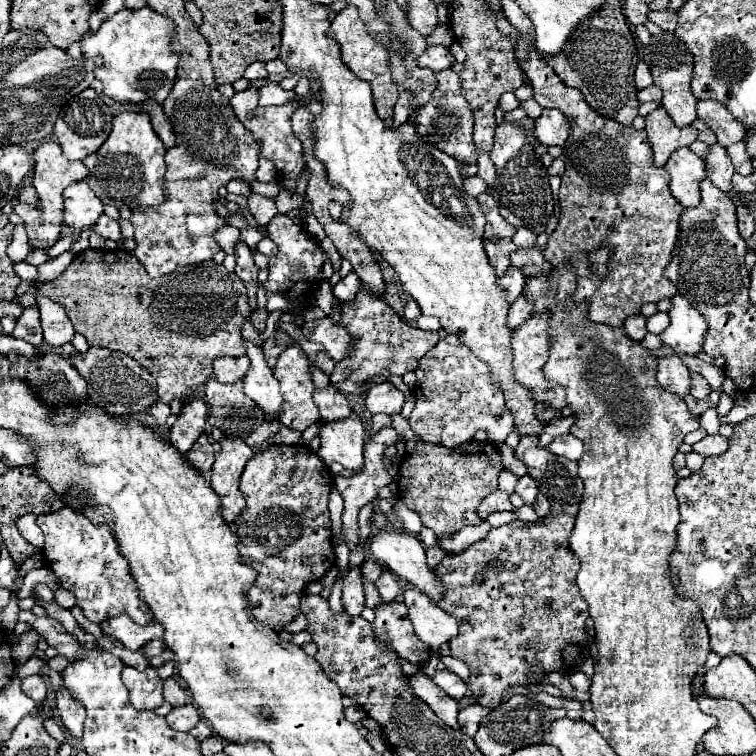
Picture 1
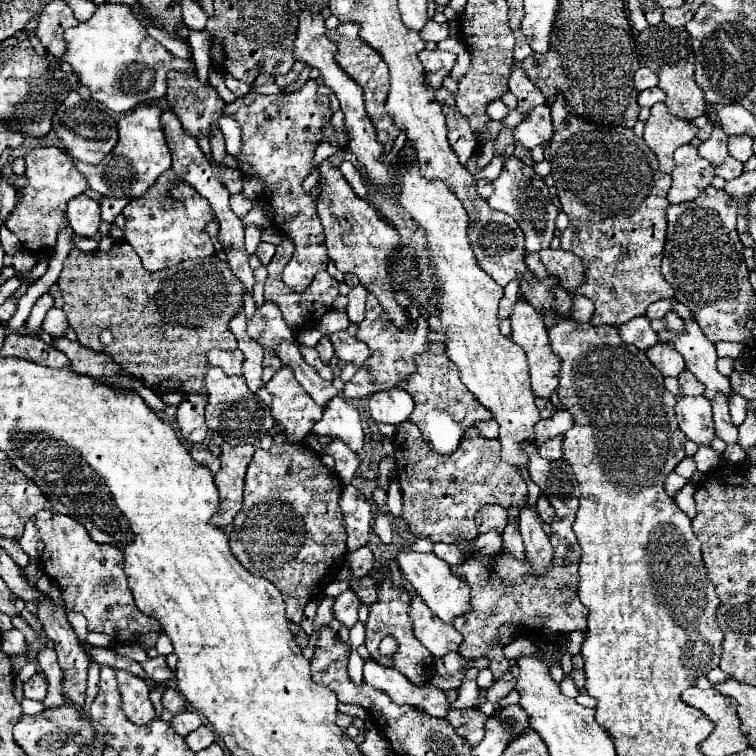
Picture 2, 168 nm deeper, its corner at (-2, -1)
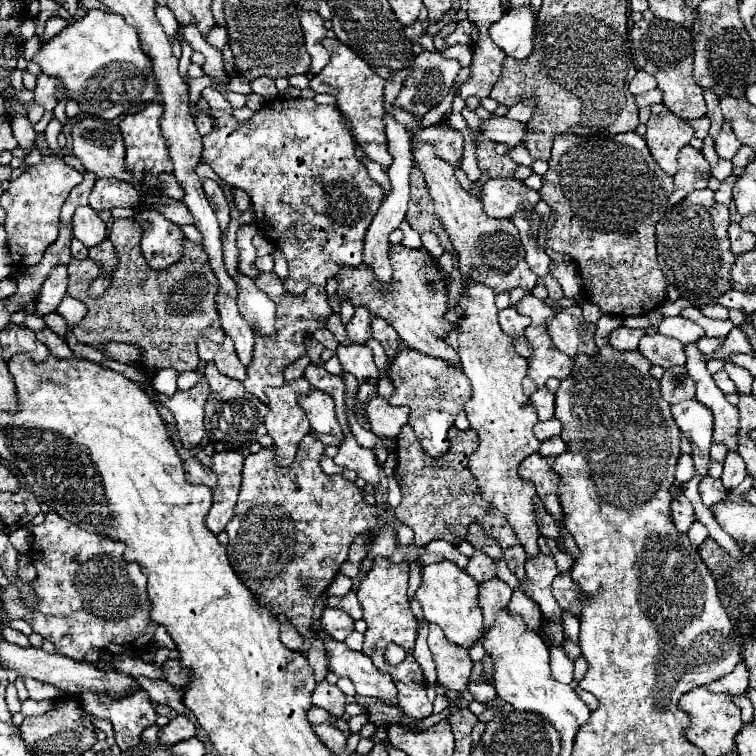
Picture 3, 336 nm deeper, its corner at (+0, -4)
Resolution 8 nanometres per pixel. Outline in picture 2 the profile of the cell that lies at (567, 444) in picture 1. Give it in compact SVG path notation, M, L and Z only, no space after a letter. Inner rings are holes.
M558 435L558 437L542 443L542 445L538 447L538 453L540 453L542 457L546 457L546 459L560 459L560 457L562 457L562 439L564 439L564 437Z

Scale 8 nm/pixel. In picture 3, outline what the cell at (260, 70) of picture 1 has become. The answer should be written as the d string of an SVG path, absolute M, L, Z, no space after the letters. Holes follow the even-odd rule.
M262 76L251 82L251 88L254 93L260 94L261 96L279 95L274 80L266 76Z

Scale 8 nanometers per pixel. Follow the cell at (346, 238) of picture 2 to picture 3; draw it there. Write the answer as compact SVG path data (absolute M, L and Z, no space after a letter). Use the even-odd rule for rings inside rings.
M392 244L390 246L390 262L392 262L392 282L382 284L374 276L372 268L366 264L360 266L348 266L344 264L338 272L338 294L342 300L350 298L354 306L366 306L372 314L382 316L388 320L388 324L398 332L400 340L414 350L420 350L430 356L438 356L442 360L448 360L450 364L458 366L458 356L456 352L444 342L444 336L452 330L452 324L444 320L446 314L446 280L440 280L436 260L426 252L426 250L410 250L404 248L402 244ZM414 256L414 262L412 258ZM428 282L436 282L436 286L430 290Z

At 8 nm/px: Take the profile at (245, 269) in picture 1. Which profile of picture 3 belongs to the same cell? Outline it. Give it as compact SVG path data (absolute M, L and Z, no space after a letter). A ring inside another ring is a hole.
M204 180L202 184L204 184L204 192L206 192L206 196L208 196L208 202L210 202L212 208L216 210L220 228L222 228L222 232L226 234L226 230L228 230L228 222L230 222L230 208L228 208L226 196L224 196L222 188L220 188L214 180Z

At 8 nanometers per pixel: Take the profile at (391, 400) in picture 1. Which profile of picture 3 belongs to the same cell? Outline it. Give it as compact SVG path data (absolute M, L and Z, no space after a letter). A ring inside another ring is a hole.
M372 398L366 406L366 414L368 414L368 422L370 422L374 434L396 438L400 434L402 426L408 422L410 408L392 406L384 398Z

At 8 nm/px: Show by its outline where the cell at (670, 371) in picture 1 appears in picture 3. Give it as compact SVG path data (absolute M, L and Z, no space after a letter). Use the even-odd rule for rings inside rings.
M654 334L654 336L644 336L638 346L640 354L646 356L654 366L662 368L672 368L672 366L684 366L686 356L684 356L684 344L680 340Z

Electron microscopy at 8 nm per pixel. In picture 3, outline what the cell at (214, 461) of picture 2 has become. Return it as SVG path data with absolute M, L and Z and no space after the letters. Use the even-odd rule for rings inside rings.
M194 456L184 462L184 472L186 472L186 480L192 484L206 484L210 488L216 486L216 474L212 472L212 468L200 464Z

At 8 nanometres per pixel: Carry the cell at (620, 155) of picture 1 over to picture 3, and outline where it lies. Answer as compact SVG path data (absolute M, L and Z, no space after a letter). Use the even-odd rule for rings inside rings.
M626 132L619 134L603 134L603 136L578 136L578 134L560 134L554 138L554 148L552 148L552 158L548 162L548 172L542 176L542 188L540 188L540 196L542 200L556 212L556 224L554 228L548 232L548 246L552 250L558 250L562 254L568 254L576 264L578 270L582 272L582 280L584 280L584 296L594 302L602 314L610 314L610 316L640 316L640 314L648 314L652 310L656 310L664 300L666 300L666 278L662 274L662 270L658 268L658 260L656 260L656 222L664 216L666 212L666 202L668 196L672 194L672 178L658 166L658 162L652 158L644 138L640 138L636 132Z

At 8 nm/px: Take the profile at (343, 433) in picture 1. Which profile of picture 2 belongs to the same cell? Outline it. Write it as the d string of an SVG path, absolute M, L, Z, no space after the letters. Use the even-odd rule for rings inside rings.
M342 397L330 399L330 405L324 407L322 419L314 423L314 433L340 437L352 451L360 451L364 445L364 431L358 411Z

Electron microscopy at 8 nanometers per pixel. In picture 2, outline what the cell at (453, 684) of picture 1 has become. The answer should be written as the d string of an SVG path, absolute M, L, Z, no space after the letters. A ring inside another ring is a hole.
M468 669L466 677L458 689L458 699L452 703L452 707L458 709L468 709L468 707L478 707L480 703L480 689L476 685L476 677L478 677L478 669Z

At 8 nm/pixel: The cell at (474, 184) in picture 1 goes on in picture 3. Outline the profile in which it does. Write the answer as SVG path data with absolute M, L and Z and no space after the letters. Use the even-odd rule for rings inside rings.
M496 178L488 180L480 196L484 212L492 218L512 218L520 208L532 208L540 200L540 194L532 188L526 188L514 178Z

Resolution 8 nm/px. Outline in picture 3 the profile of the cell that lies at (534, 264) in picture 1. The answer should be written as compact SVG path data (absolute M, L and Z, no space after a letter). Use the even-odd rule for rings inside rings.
M568 306L556 312L552 320L546 324L548 336L552 338L554 346L568 356L576 354L594 354L594 326L586 324L582 318L580 306Z

